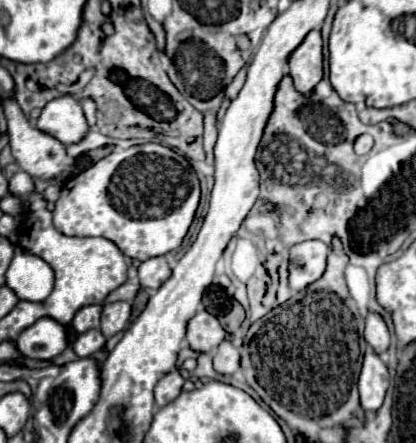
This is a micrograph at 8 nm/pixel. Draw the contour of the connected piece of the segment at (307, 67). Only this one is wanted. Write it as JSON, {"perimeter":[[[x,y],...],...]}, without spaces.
{"perimeter":[[[311,30],[289,56],[289,74],[295,82],[295,88],[303,94],[311,94],[315,84],[323,78],[321,50],[321,34],[319,30]]]}

